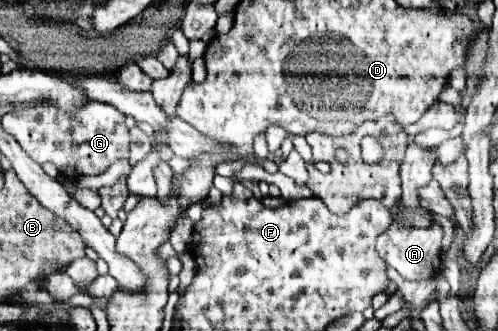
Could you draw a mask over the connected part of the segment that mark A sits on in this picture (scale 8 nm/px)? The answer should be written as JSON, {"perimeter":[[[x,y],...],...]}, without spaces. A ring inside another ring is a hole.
{"perimeter":[[[392,222],[392,226],[378,236],[376,250],[380,258],[398,270],[398,274],[404,280],[424,280],[440,272],[442,268],[442,238],[444,230],[438,222],[432,222],[426,230],[422,228],[400,228],[398,222]]]}

